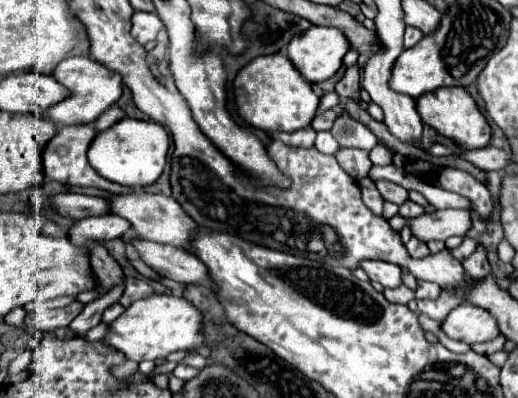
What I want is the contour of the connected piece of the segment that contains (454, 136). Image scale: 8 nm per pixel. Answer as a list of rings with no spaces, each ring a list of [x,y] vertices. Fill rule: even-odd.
[[[443,87],[439,91],[431,91],[417,99],[417,111],[429,127],[433,127],[439,135],[455,141],[463,149],[481,149],[491,141],[491,125],[485,115],[479,111],[471,93],[463,87]]]

